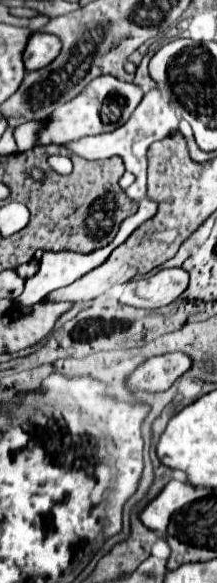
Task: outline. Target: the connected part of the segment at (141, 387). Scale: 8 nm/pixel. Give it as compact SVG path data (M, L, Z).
M164 353L150 357L126 377L126 389L130 393L162 393L170 389L178 377L190 371L190 365L192 361L184 353Z

